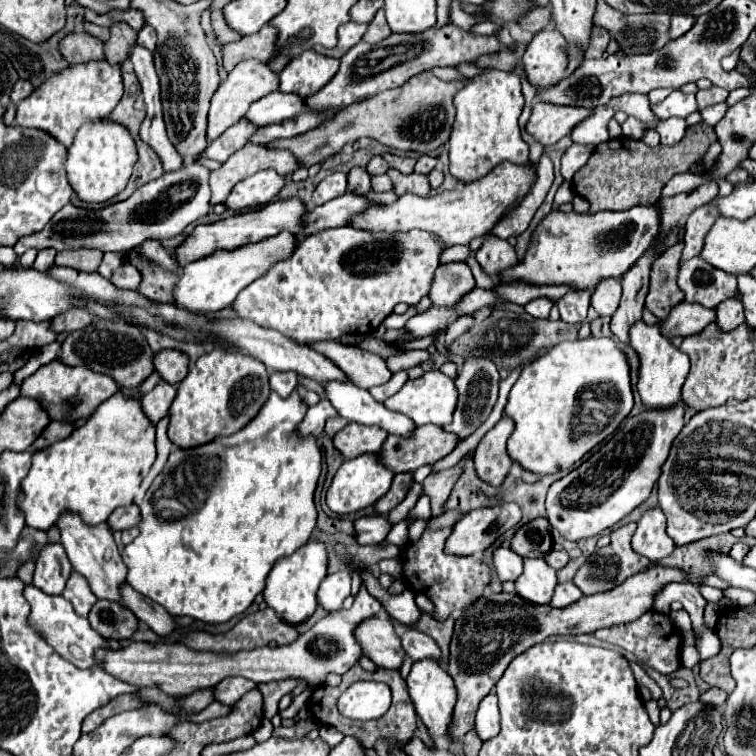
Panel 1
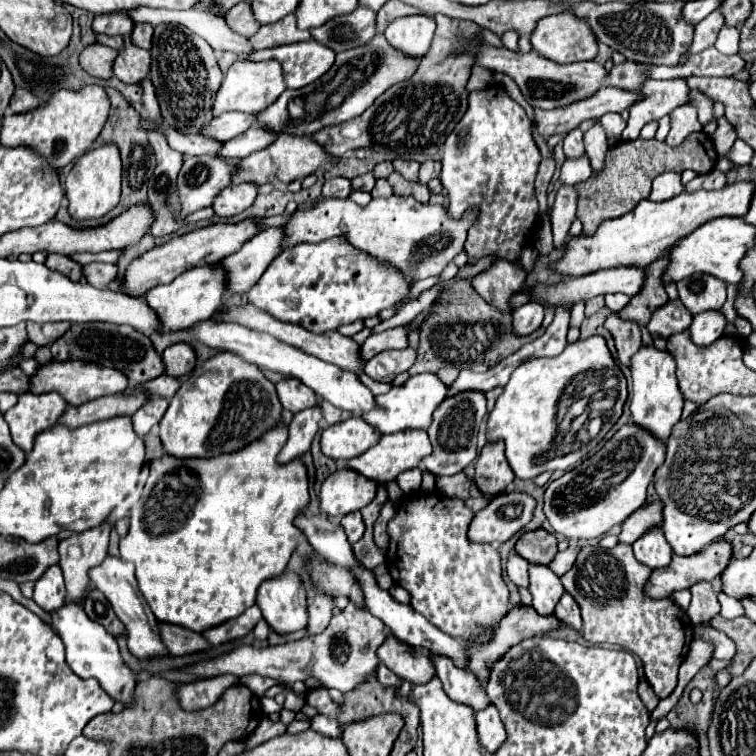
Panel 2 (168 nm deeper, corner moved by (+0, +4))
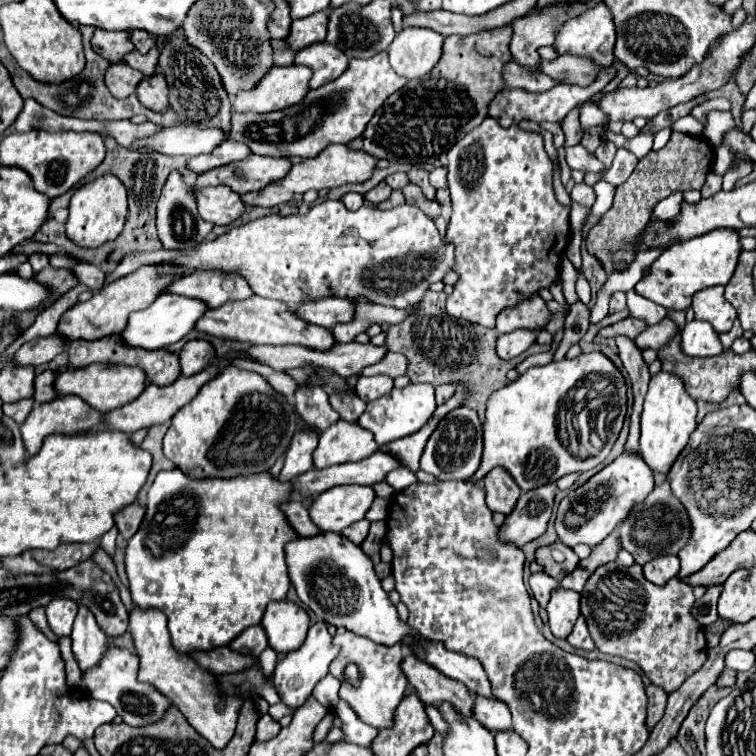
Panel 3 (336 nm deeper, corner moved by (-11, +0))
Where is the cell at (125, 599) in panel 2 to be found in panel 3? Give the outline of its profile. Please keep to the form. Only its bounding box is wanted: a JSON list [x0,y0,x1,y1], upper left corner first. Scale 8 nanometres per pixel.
[130,607,258,749]

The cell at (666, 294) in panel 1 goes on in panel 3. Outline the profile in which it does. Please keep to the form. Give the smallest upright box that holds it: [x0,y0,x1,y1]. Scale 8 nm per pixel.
[598,317,646,339]

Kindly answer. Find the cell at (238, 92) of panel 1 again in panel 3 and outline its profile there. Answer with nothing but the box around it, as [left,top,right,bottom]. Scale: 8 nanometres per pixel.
[234,65,312,113]

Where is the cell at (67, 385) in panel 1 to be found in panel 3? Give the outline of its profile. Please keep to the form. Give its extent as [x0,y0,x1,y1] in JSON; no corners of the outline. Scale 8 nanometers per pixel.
[56,363,146,413]

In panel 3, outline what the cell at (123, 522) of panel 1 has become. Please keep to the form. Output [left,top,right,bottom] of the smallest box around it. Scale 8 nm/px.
[70,607,108,673]

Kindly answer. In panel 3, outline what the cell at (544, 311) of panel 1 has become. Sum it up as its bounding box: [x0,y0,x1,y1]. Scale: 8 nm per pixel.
[496,331,536,359]

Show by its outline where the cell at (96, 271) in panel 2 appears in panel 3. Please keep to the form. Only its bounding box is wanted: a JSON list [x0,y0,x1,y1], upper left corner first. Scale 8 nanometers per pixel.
[72,263,104,289]

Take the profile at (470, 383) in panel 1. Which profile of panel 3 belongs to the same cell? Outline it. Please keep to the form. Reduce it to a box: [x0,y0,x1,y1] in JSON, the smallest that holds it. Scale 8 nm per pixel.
[420,407,482,479]

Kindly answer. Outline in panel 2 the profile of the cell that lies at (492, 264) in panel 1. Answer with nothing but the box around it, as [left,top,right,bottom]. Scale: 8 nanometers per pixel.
[471,259,527,311]

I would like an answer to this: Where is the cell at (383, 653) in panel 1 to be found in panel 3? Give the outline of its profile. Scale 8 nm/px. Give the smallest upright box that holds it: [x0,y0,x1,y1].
[402,655,474,717]

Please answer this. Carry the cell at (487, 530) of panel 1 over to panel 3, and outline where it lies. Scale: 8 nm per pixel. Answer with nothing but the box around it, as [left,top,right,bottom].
[500,485,556,547]

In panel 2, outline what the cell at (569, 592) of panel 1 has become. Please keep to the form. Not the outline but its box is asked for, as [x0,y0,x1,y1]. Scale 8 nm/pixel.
[555,593,581,631]

